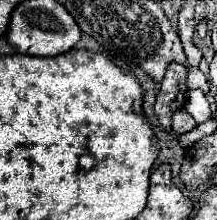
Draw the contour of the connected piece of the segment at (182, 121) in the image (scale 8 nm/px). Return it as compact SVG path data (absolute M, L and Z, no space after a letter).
M181 108L181 110L177 110L177 112L173 114L173 132L175 132L175 134L191 132L195 126L197 126L197 122L191 118L191 114L189 114L185 108Z

